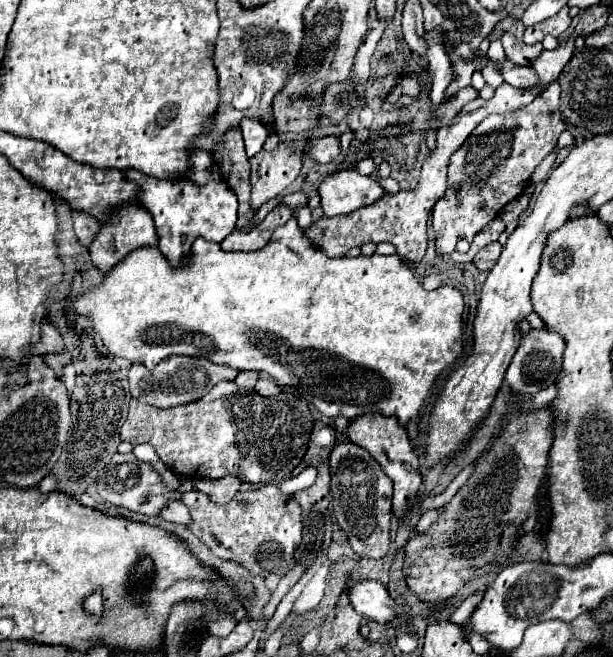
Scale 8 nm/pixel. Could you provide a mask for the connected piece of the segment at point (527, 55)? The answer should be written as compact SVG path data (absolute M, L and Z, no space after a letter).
M505 32L500 38L502 46L509 59L517 65L530 65L543 51L542 43L526 45L524 42L517 43L511 33Z

